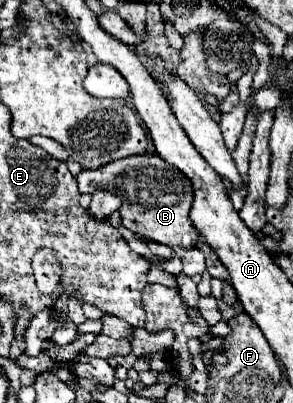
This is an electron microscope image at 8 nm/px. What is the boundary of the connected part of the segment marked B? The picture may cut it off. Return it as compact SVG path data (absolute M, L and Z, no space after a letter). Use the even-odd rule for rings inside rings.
M144 154L122 158L116 162L108 162L104 168L82 170L78 174L80 194L92 194L100 188L108 188L110 192L116 192L116 196L120 196L122 206L118 212L122 216L122 226L126 226L134 234L152 242L166 244L178 256L184 256L186 250L196 248L198 232L190 222L190 206L194 198L192 184L178 168L172 168L160 156Z

